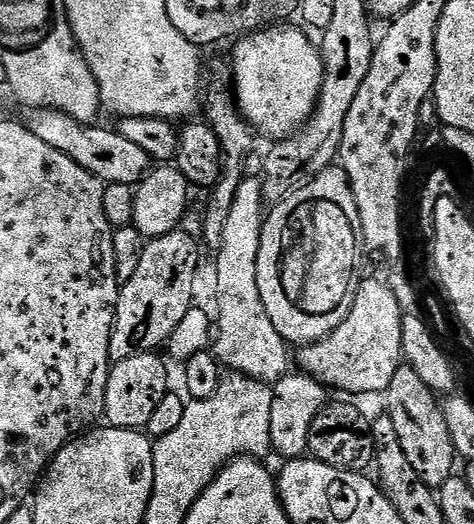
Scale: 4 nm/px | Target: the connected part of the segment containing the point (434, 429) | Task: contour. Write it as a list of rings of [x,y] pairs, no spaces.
[[[401,365],[397,373],[393,373],[391,386],[385,392],[385,398],[391,402],[389,414],[395,425],[395,432],[399,437],[399,444],[409,457],[409,463],[413,469],[433,489],[445,485],[456,474],[455,459],[457,452],[455,442],[449,433],[447,418],[441,406],[440,396],[425,381],[414,368],[408,365]]]

